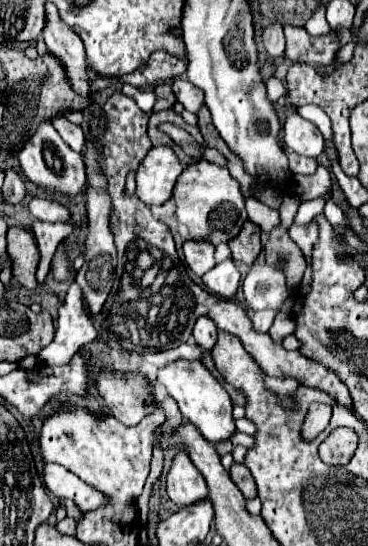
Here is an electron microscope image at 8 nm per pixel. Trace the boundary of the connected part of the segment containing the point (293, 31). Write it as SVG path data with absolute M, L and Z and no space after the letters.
M284 25L284 34L287 37L287 49L285 57L293 63L307 63L307 65L319 65L329 67L335 59L335 53L341 45L345 45L349 39L339 39L337 33L329 33L335 37L311 37L305 27L291 27Z

